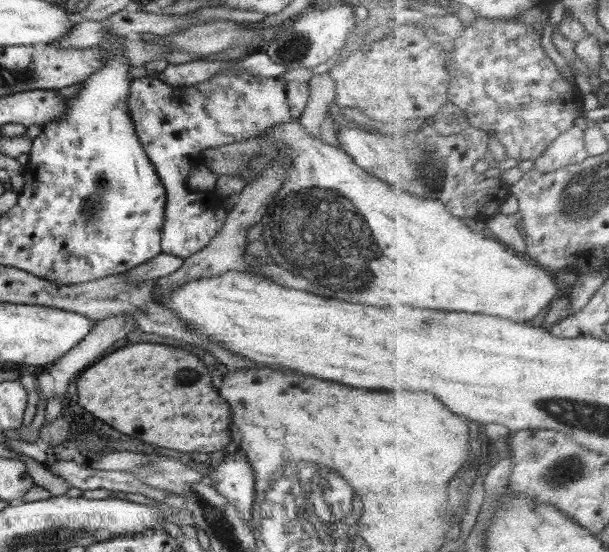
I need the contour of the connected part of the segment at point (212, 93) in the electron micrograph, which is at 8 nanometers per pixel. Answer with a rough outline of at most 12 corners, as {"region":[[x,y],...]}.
{"region":[[226,73],[129,85],[166,191],[162,252],[207,248],[228,212],[186,176],[201,152],[299,118],[309,84]]}

